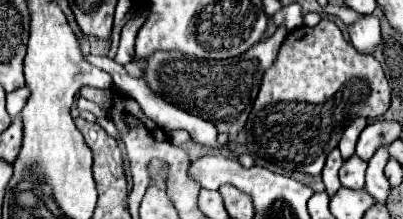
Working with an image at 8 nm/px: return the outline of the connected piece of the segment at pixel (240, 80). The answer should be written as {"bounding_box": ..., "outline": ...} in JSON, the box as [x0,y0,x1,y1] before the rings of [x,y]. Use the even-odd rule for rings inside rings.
{"bounding_box":[143,27,287,139],"outline":[[[279,27],[267,41],[253,45],[241,57],[223,61],[197,59],[181,51],[155,51],[149,59],[143,61],[143,79],[149,89],[153,89],[153,93],[163,95],[167,103],[177,105],[193,115],[199,115],[205,121],[213,121],[219,133],[227,133],[229,139],[235,139],[249,117],[249,111],[261,85],[263,71],[275,61],[285,35],[287,29]]]}

